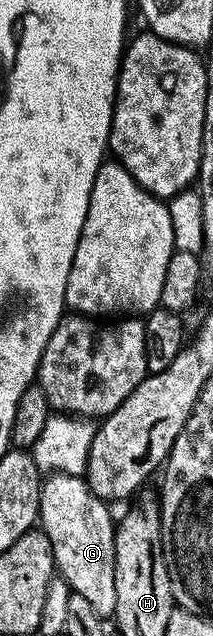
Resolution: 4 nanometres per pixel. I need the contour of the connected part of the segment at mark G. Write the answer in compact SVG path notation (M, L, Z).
M53 472L42 479L39 527L51 542L56 571L69 584L69 591L87 598L91 610L103 618L112 617L115 610L115 516L109 513L109 508L110 505L99 499L80 476Z

